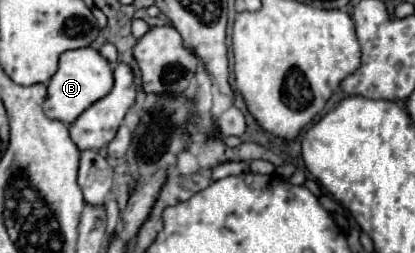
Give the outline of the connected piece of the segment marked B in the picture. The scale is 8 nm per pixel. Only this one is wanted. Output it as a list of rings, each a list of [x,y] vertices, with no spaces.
[[[83,47],[83,49],[73,49],[65,51],[59,57],[59,69],[51,77],[47,85],[47,97],[43,103],[43,111],[49,119],[63,121],[71,125],[89,105],[105,97],[113,87],[113,69],[105,57],[99,55],[97,49],[93,47]]]

